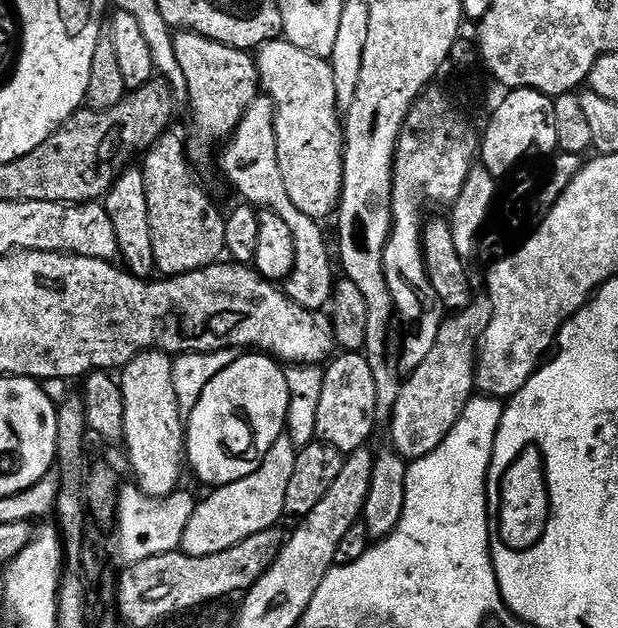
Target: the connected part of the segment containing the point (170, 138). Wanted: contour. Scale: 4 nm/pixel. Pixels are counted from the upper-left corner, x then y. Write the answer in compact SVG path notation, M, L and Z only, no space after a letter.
M164 132L143 156L151 246L157 263L156 271L165 278L206 268L226 255L226 217L197 185L196 178L192 176L193 168L189 165L191 160L187 155L186 141L181 141L175 132Z

